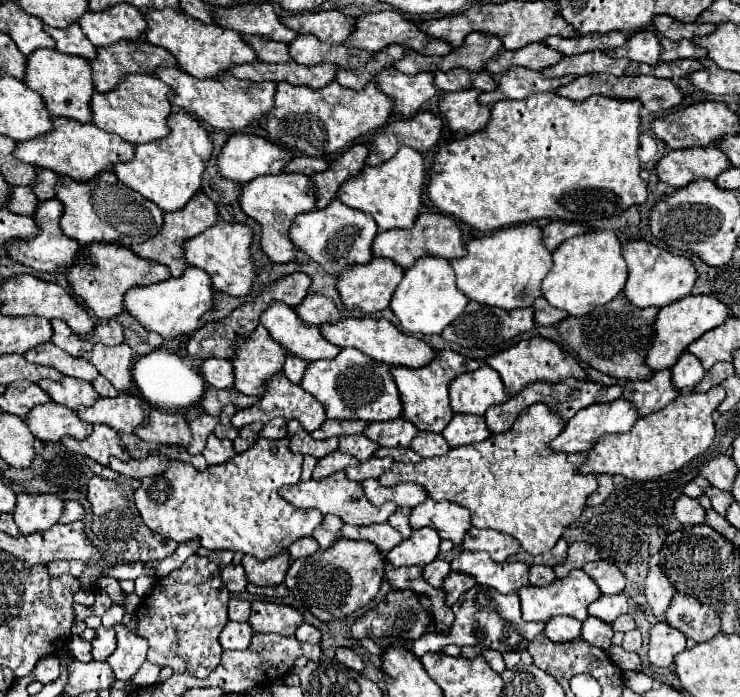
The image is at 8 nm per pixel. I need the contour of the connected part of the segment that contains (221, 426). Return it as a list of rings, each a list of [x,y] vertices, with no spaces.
[[[226,404],[226,408],[222,408],[222,412],[220,412],[220,422],[216,424],[216,428],[214,428],[214,434],[218,436],[218,438],[228,438],[228,440],[234,440],[236,436],[238,436],[238,430],[230,424],[230,418],[234,416],[234,412],[236,412],[236,406],[232,406],[232,404]]]

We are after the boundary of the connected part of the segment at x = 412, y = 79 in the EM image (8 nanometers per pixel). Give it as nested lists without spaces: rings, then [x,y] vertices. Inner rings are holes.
[[[384,68],[378,76],[374,76],[378,88],[394,100],[394,108],[406,118],[416,114],[416,110],[438,92],[432,80],[434,76],[430,72],[408,76],[396,68]]]

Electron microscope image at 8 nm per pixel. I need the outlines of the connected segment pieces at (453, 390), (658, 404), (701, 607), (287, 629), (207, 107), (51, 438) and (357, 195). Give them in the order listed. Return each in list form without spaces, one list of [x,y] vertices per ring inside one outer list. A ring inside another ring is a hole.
[[[480,366],[474,372],[456,376],[450,382],[450,408],[454,414],[484,416],[494,404],[508,400],[504,384],[490,366]]]
[[[670,370],[654,372],[650,380],[630,380],[624,384],[624,400],[630,400],[640,416],[656,412],[672,402],[680,392],[672,386]]]
[[[682,592],[674,594],[674,600],[666,610],[666,624],[680,630],[692,642],[706,642],[720,632],[718,612]]]
[[[252,602],[250,626],[254,632],[274,632],[282,636],[294,636],[296,628],[304,622],[302,614],[286,604],[274,602]]]
[[[156,68],[154,76],[170,86],[172,104],[180,106],[184,112],[196,116],[198,120],[204,120],[216,130],[240,132],[242,128],[250,126],[254,120],[260,120],[262,116],[266,116],[266,112],[270,112],[274,104],[274,92],[276,92],[274,82],[250,84],[250,80],[238,80],[228,70],[216,78],[206,78],[206,80],[198,80],[182,72],[180,68]]]
[[[56,402],[34,406],[26,416],[26,424],[42,442],[58,442],[62,436],[84,440],[92,432],[92,424],[80,420],[74,410]]]
[[[402,146],[392,160],[378,166],[364,166],[360,174],[348,178],[338,188],[336,198],[354,210],[368,212],[380,230],[412,228],[418,210],[422,208],[422,186],[426,186],[424,158],[420,152]]]

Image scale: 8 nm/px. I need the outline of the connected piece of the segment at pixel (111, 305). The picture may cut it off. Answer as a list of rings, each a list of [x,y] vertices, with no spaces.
[[[90,244],[90,248],[80,250],[82,256],[66,270],[66,278],[76,296],[80,296],[98,318],[114,318],[124,312],[124,294],[142,284],[154,284],[170,278],[166,266],[148,262],[140,256],[134,256],[128,248],[118,248],[118,244]]]

